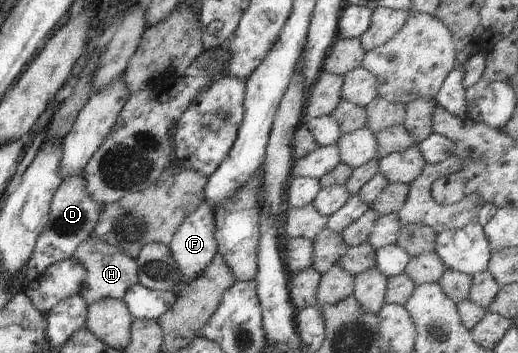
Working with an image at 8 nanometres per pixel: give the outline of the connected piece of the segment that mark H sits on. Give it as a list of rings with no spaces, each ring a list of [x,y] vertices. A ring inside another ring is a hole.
[[[96,236],[83,241],[74,252],[72,259],[78,260],[78,263],[81,263],[86,270],[79,294],[88,305],[104,298],[122,300],[129,287],[139,283],[137,261],[123,254],[118,247],[114,247],[111,243],[103,242]]]

